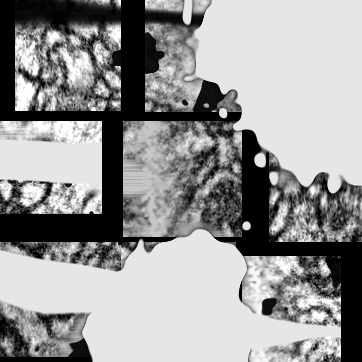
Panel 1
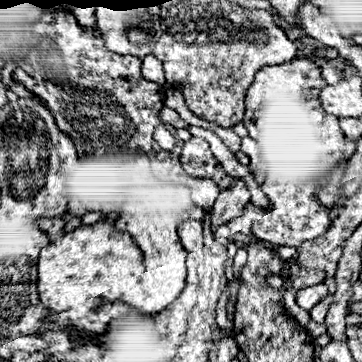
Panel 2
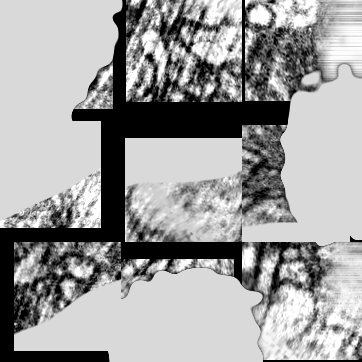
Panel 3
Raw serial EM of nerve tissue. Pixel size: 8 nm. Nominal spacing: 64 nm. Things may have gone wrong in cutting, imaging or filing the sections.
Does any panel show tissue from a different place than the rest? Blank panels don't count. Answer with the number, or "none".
none

